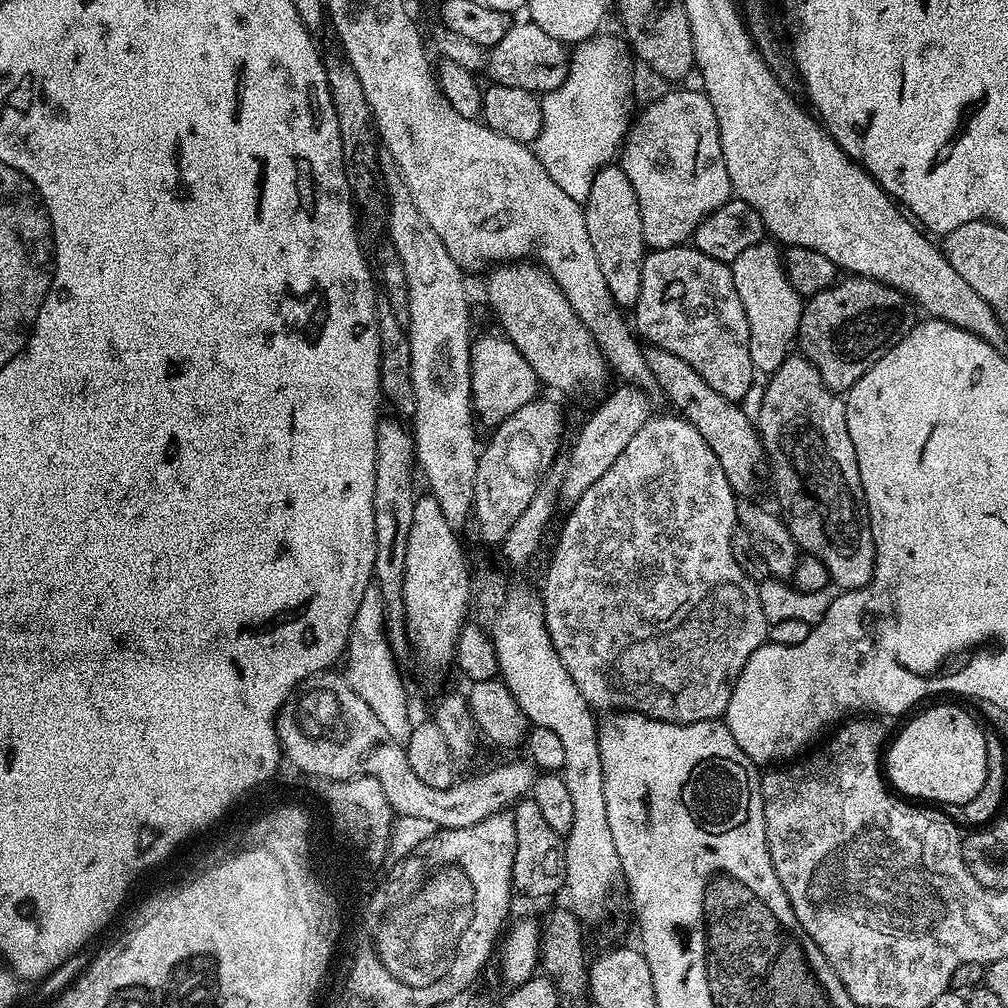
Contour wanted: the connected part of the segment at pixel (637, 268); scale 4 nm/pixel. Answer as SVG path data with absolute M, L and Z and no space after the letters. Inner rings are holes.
M615 163L600 167L593 174L593 185L590 186L589 198L582 204L586 218L586 234L590 234L590 243L594 246L594 255L598 258L598 266L602 266L602 278L606 278L606 286L610 290L612 300L621 310L635 309L638 294L642 290L642 266L646 255L646 245L642 234L642 218L638 198L634 194L634 186L630 178L626 178L624 169Z

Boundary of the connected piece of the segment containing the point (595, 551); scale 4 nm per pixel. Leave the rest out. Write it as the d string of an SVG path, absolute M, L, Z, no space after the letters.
M679 415L654 416L643 424L610 470L602 474L586 490L586 494L574 505L571 505L568 517L560 528L560 537L556 540L556 549L548 560L548 569L544 572L544 621L550 634L562 666L574 678L574 686L582 690L582 698L589 708L600 712L612 712L615 708L624 708L625 713L649 716L651 720L665 720L671 724L693 724L703 720L720 720L730 702L732 685L742 666L768 640L769 623L766 614L762 614L760 589L757 581L749 578L738 566L733 556L732 536L736 531L736 501L738 496L732 491L718 458L702 436L688 420Z

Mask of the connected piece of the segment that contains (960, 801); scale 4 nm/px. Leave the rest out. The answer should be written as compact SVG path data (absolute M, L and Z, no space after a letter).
M944 702L933 703L936 705L925 712L917 711L911 717L913 720L893 740L891 737L886 748L886 780L901 797L911 798L916 802L933 800L936 803L933 805L936 806L944 806L940 804L963 806L970 802L970 798L974 798L974 794L978 794L978 790L982 790L982 782L986 782L988 736L982 729L976 728L976 720L970 713L963 712L956 704L940 703Z

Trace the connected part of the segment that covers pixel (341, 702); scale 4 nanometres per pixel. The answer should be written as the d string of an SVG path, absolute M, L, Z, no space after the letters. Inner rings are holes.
M336 670L320 672L317 676L306 678L301 684L296 685L296 691L289 696L286 703L281 706L280 713L276 715L276 733L280 739L282 756L292 756L292 760L296 760L300 768L308 768L309 774L320 774L322 778L333 780L356 779L359 776L377 779L397 817L426 818L437 830L474 826L490 818L495 812L505 811L531 793L538 775L536 765L527 758L521 758L513 764L500 764L497 768L482 773L481 776L470 777L469 780L457 779L449 788L426 786L426 782L422 782L422 778L418 778L418 774L410 770L405 745L390 738L386 726L378 722L378 714L374 714L374 710L370 710L370 706L366 706L366 702L362 702L358 694L354 694L347 679L341 673L339 676Z

